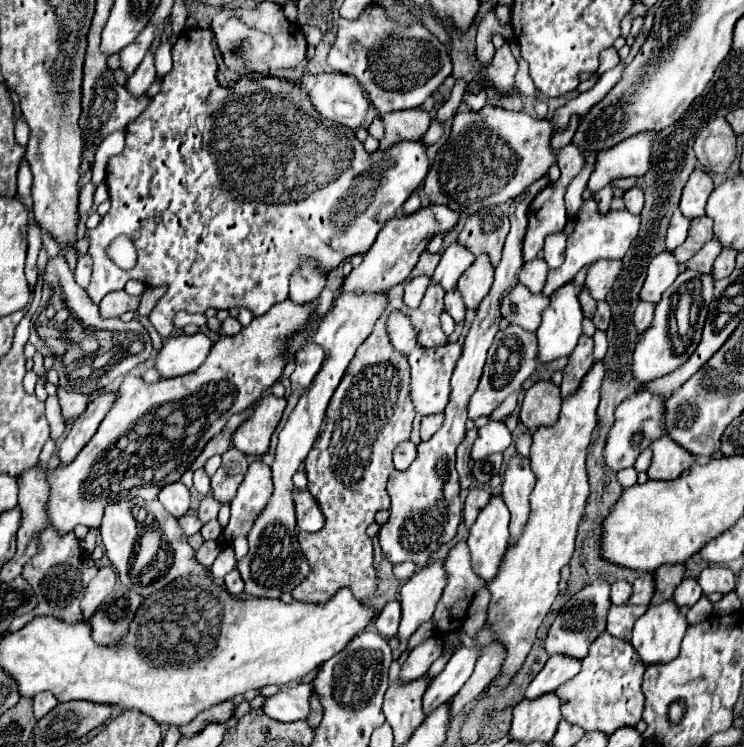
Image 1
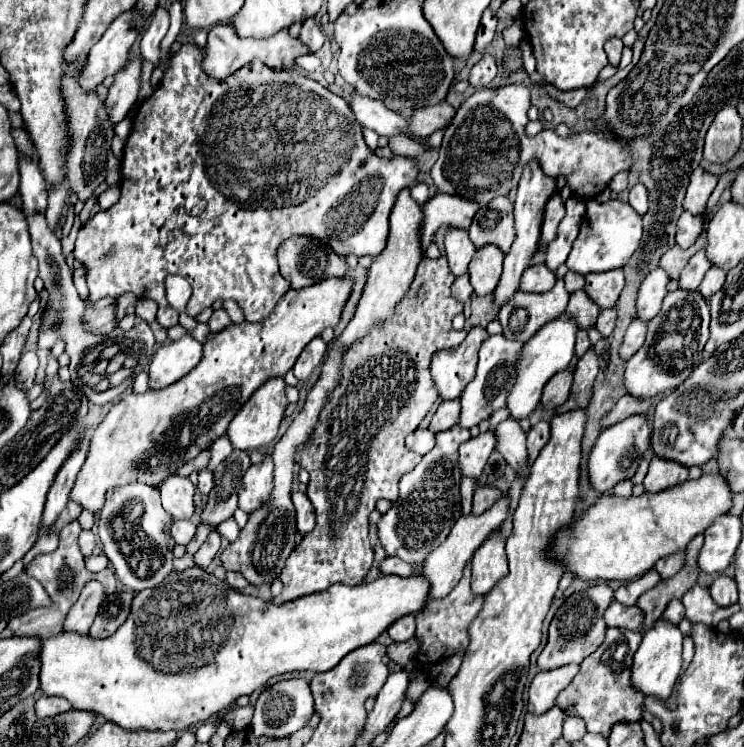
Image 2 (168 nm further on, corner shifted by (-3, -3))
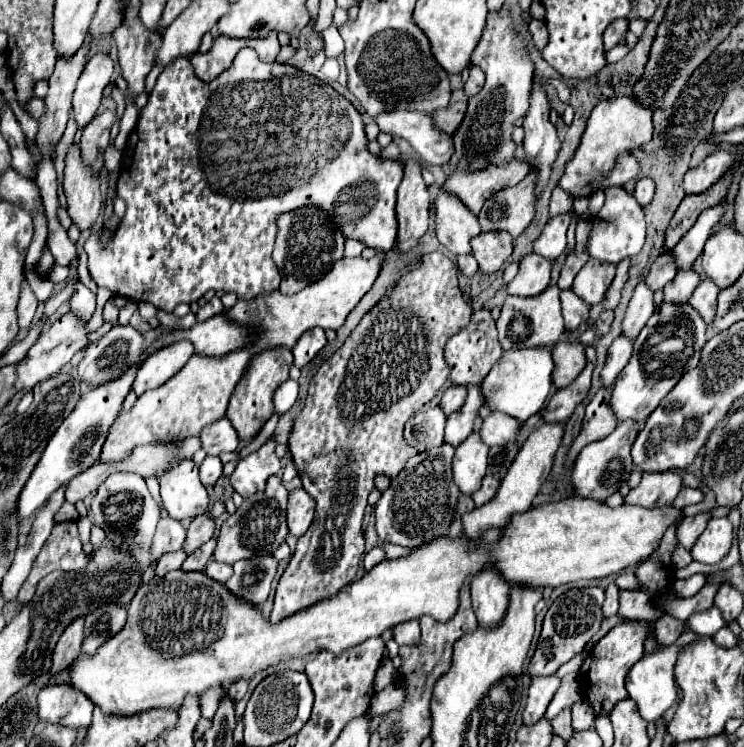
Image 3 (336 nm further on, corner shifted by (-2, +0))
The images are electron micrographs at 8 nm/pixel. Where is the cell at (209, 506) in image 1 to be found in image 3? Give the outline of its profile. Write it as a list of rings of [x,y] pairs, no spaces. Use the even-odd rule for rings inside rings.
[[[182,550],[162,556],[162,558],[160,558],[160,562],[156,564],[156,576],[164,576],[166,572],[180,568],[180,566],[182,566],[182,562],[184,562],[186,558],[188,558],[188,554],[186,554],[186,552],[182,552]]]

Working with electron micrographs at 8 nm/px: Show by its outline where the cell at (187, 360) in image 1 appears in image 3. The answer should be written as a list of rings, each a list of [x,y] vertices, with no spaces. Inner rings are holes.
[[[178,340],[174,344],[168,344],[156,352],[152,352],[142,366],[136,372],[132,390],[136,394],[142,394],[150,388],[158,388],[164,382],[168,382],[176,372],[184,368],[184,364],[194,354],[194,344],[188,340]]]

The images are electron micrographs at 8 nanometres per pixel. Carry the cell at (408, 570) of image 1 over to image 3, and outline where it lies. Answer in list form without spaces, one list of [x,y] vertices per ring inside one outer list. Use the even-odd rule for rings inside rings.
[[[380,546],[372,548],[372,550],[364,556],[364,568],[366,568],[366,570],[372,570],[376,564],[380,564],[382,558],[386,558],[386,552],[384,552]]]

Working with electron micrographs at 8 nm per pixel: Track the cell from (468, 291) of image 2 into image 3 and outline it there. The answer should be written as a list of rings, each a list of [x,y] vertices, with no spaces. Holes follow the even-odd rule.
[[[472,254],[458,256],[458,268],[460,268],[460,272],[462,272],[466,278],[472,278],[472,276],[478,272],[478,262],[474,260]]]

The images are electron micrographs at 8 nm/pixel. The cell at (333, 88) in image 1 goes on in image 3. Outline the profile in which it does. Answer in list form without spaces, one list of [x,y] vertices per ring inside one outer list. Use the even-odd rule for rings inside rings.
[[[380,112],[376,124],[390,136],[400,136],[420,154],[424,164],[442,166],[454,152],[452,138],[432,124],[432,118],[422,112]]]

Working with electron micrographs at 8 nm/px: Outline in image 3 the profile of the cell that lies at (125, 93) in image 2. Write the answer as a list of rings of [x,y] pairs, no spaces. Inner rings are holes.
[[[106,110],[98,114],[82,132],[82,138],[80,138],[82,154],[88,162],[92,162],[94,170],[100,170],[100,162],[96,162],[96,156],[110,144],[108,138],[116,120],[118,120],[118,114],[114,110]]]

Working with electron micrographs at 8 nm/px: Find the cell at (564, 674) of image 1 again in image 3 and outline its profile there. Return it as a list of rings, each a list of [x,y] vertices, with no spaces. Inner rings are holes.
[[[556,674],[532,678],[530,690],[528,690],[528,702],[524,708],[524,724],[534,724],[534,722],[538,722],[538,718],[544,716],[558,686],[560,686],[560,678]]]

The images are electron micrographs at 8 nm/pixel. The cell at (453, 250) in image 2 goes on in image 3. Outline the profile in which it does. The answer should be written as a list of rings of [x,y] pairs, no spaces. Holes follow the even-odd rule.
[[[446,192],[436,196],[436,236],[456,256],[470,252],[470,240],[480,234],[478,218],[456,198]]]

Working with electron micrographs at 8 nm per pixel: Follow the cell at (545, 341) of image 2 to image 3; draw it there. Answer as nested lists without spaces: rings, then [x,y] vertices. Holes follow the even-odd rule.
[[[520,348],[508,350],[502,358],[492,366],[488,376],[482,380],[484,400],[492,410],[500,410],[508,416],[524,422],[532,414],[538,414],[550,392],[550,374],[552,374],[552,348]]]

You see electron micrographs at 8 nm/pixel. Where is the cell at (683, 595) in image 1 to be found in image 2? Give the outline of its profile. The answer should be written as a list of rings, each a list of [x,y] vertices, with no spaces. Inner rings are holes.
[[[679,599],[671,601],[671,603],[667,605],[665,613],[663,613],[663,619],[665,619],[665,621],[669,621],[669,623],[673,623],[673,625],[681,623],[681,619],[683,619],[683,617],[685,617],[685,607],[683,607],[683,603],[681,603]]]

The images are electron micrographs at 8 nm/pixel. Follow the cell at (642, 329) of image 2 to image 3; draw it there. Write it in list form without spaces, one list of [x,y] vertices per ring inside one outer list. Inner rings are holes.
[[[622,334],[608,348],[606,366],[602,370],[602,384],[604,384],[604,388],[610,388],[614,384],[614,380],[618,378],[618,374],[628,364],[628,360],[632,356],[632,350],[634,350],[634,342],[628,336],[622,336]]]

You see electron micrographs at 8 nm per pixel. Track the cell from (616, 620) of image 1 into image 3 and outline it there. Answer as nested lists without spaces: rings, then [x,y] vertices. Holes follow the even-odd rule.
[[[610,584],[608,588],[606,588],[606,600],[604,600],[604,606],[602,606],[602,610],[604,610],[604,616],[606,618],[610,618],[610,616],[614,616],[614,614],[618,614],[618,586],[616,584]]]

